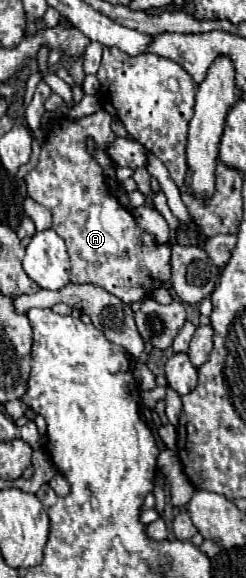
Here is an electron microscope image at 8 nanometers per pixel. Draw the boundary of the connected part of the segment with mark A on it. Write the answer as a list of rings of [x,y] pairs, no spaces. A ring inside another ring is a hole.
[[[100,109],[88,117],[82,117],[78,121],[68,121],[68,119],[58,121],[42,145],[38,165],[26,175],[24,183],[26,183],[28,195],[36,203],[40,203],[52,211],[52,217],[54,217],[52,229],[66,241],[66,247],[68,247],[68,255],[70,255],[70,263],[72,263],[70,281],[72,283],[92,283],[92,285],[102,287],[104,291],[116,295],[124,303],[134,303],[134,301],[142,301],[144,297],[152,295],[152,291],[158,289],[160,285],[170,287],[170,247],[158,245],[156,239],[136,223],[132,213],[116,201],[116,197],[110,193],[110,189],[106,185],[102,167],[90,157],[90,153],[86,149],[86,137],[94,137],[96,145],[108,145],[108,141],[112,141],[112,137],[116,137],[112,133],[110,125],[112,125],[112,115],[106,113],[104,109]]]

